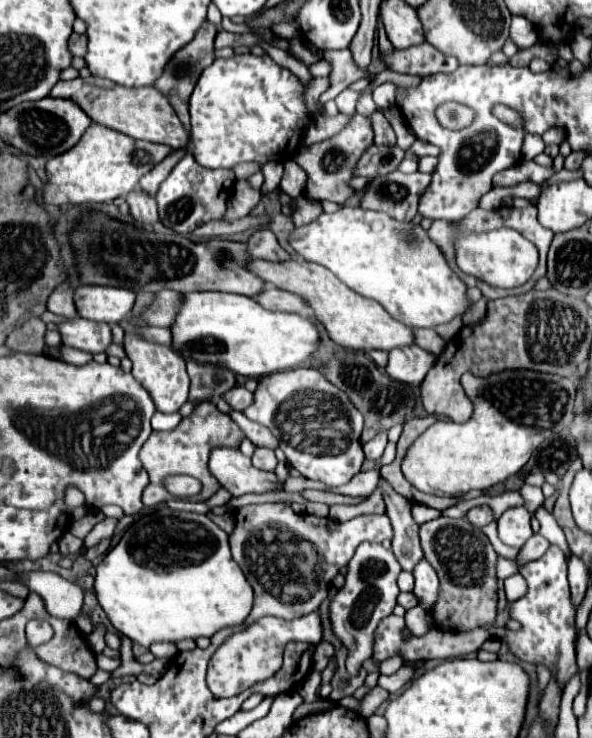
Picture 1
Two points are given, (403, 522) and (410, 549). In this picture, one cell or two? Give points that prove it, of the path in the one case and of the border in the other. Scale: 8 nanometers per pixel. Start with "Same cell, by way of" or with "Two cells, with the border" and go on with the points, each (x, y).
Same cell, by way of (402, 535)

